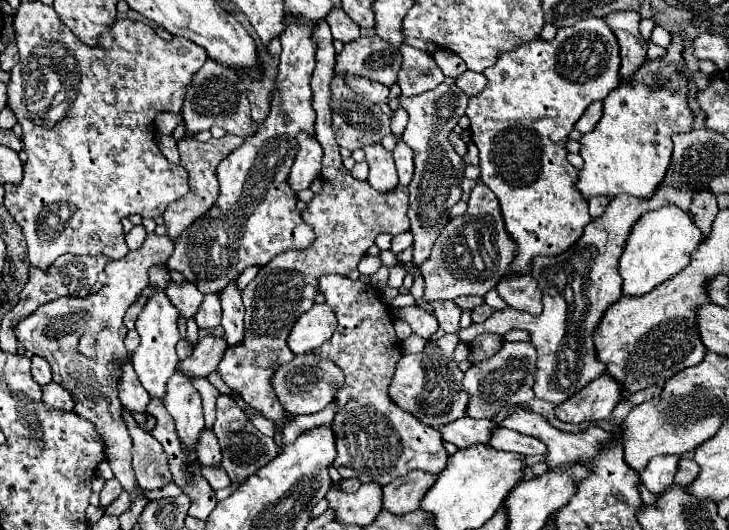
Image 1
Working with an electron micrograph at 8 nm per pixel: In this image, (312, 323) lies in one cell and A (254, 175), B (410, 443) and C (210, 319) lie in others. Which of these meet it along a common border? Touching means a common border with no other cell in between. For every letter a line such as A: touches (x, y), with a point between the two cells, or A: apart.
A: apart
B: touches (336, 326)
C: apart

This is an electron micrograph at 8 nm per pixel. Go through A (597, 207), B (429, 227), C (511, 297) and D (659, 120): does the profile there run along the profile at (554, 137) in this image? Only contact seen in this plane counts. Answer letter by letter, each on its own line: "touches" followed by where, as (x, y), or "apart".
A: touches (588, 209)
B: touches (466, 106)
C: touches (518, 273)
D: touches (578, 188)

